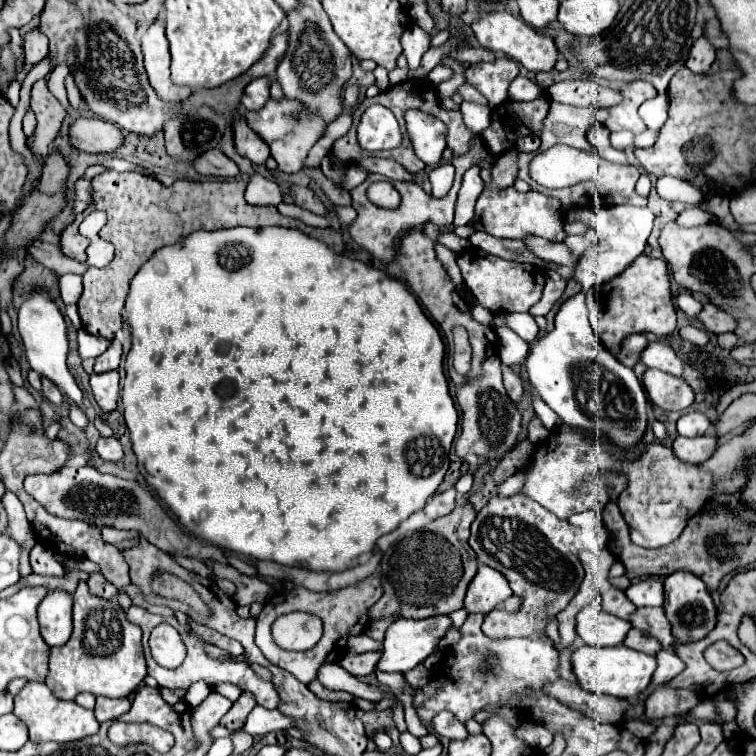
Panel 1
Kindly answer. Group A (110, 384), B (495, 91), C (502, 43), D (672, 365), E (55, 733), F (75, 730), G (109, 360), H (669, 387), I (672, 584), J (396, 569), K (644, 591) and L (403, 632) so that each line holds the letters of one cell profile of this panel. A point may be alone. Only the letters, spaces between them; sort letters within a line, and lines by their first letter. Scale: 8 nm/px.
A
B
C
D
E F
G
H
I
J
K
L

